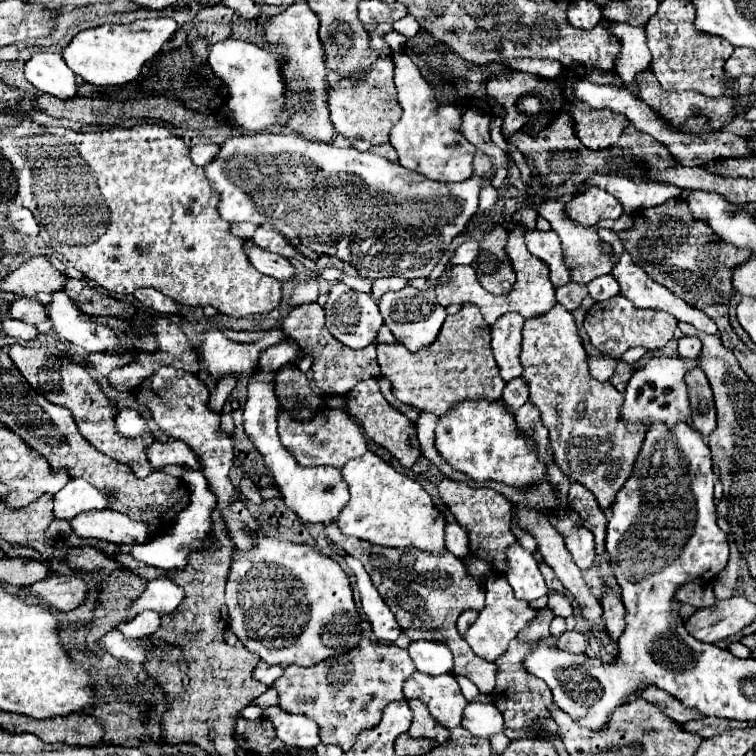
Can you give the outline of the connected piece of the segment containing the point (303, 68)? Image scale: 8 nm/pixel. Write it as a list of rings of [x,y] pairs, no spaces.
[[[296,2],[292,6],[288,6],[282,14],[270,18],[270,22],[266,24],[264,30],[264,38],[270,44],[278,44],[282,56],[286,58],[284,62],[284,76],[286,76],[286,86],[288,86],[288,94],[286,94],[286,106],[290,106],[288,110],[292,112],[288,124],[284,126],[286,132],[290,134],[300,134],[304,138],[312,138],[312,140],[322,140],[322,142],[330,142],[334,136],[334,128],[332,128],[332,120],[330,120],[330,110],[328,110],[328,86],[326,86],[326,64],[324,64],[324,48],[322,42],[318,42],[318,16],[312,12],[312,8],[306,2]]]

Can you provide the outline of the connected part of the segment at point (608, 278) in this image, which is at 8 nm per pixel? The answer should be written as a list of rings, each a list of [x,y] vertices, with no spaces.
[[[606,274],[606,276],[600,276],[600,278],[594,278],[592,284],[588,284],[588,294],[596,300],[596,302],[602,302],[602,300],[608,300],[612,296],[616,296],[620,292],[620,284],[616,282],[616,278],[612,274]]]

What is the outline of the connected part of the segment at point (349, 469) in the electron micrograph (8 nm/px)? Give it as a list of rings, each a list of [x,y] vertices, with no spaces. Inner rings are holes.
[[[372,452],[348,460],[340,470],[342,480],[350,486],[350,502],[342,510],[336,524],[348,536],[362,538],[370,544],[380,546],[414,546],[426,552],[440,554],[444,546],[444,516],[432,504],[430,494],[420,486],[418,480],[412,480],[396,472],[390,464],[378,458]]]

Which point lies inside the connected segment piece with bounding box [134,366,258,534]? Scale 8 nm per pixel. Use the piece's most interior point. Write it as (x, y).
(179, 401)

